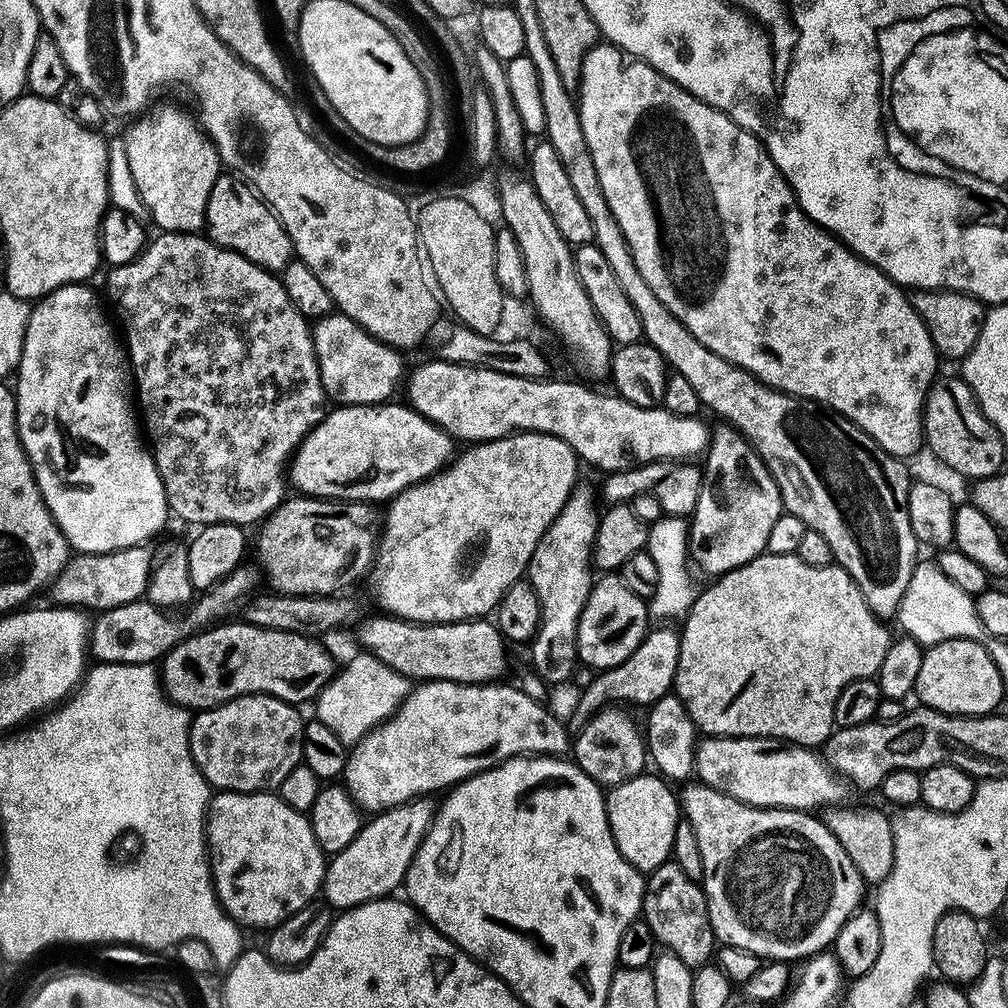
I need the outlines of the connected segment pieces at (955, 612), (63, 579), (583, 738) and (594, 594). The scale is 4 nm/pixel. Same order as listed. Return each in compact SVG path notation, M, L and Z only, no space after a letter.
M917 563L914 574L910 578L910 586L906 586L906 594L902 594L898 621L904 629L903 635L917 640L921 646L931 646L947 640L979 640L985 639L986 633L976 613L976 601L954 586L946 574L936 567L935 563Z
M151 547L123 548L117 552L102 554L76 554L56 575L50 585L51 603L66 608L81 609L82 604L95 610L117 608L141 599L148 591L148 573L152 571L154 552Z
M605 706L593 716L592 721L586 725L581 732L575 733L574 752L576 756L574 762L584 771L595 784L601 786L615 786L626 782L630 778L641 775L645 771L644 760L646 762L645 733L641 725L636 725L632 721L632 716L628 712L623 712L620 706Z
M601 575L593 583L586 598L586 606L582 606L582 614L578 618L576 654L579 663L588 668L596 668L592 670L603 670L626 662L626 658L630 658L630 654L634 654L634 650L638 650L638 646L644 641L649 627L649 601L634 594L634 590L626 586L623 575Z

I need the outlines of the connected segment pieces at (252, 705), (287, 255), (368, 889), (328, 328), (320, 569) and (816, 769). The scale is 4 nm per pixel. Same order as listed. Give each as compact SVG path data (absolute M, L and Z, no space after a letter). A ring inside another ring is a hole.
M239 696L217 708L197 711L192 717L192 729L188 735L190 750L198 770L206 782L222 792L266 792L279 789L282 778L294 770L304 758L302 734L305 721L293 705L273 696Z
M221 174L206 202L206 235L220 248L229 248L242 258L277 274L294 259L292 239L275 212L264 203L259 192L247 180L235 174Z
M417 796L415 800L408 800L405 804L399 804L389 808L386 812L377 812L371 817L369 822L361 823L360 833L346 846L346 850L335 853L327 861L324 869L324 886L322 896L333 909L347 910L356 908L359 904L365 904L371 900L382 900L393 895L395 888L399 889L404 882L404 876L408 873L410 862L422 842L422 838L427 834L428 828L432 825L432 820L436 816L438 807L435 799L428 796Z
M329 314L319 317L311 325L312 341L320 367L320 377L324 387L324 395L337 405L346 404L382 404L393 399L396 387L401 387L406 376L404 360L397 349L391 348L381 340L375 340L362 326L355 324L350 317L343 314Z
M296 494L285 499L264 517L256 536L256 560L259 571L268 579L273 593L282 596L331 596L339 593L344 575L363 577L371 569L378 543L378 512L363 500L325 500L318 496Z
M704 736L696 745L695 775L699 783L752 808L789 808L799 812L824 810L839 805L846 789L845 781L829 768L819 751L758 736Z

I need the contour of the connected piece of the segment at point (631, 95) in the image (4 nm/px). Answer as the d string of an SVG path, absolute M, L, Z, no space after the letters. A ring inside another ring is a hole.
M607 42L597 43L595 48L591 48L584 55L582 74L578 85L578 107L580 109L580 121L582 122L582 134L586 134L586 146L590 146L590 154L594 158L594 170L598 170L598 182L602 186L602 194L606 194L606 202L610 202L610 214L614 214L614 218L630 246L630 254L634 254L634 262L638 262L638 271L642 273L642 278L646 278L650 290L654 290L654 294L658 294L658 299L662 301L662 306L666 306L666 310L670 310L670 314L677 316L682 322L682 326L686 326L686 330L690 330L690 334L694 334L694 338L698 338L698 342L702 342L702 346L714 350L714 354L718 354L732 364L738 365L742 370L749 372L751 376L757 376L763 384L768 384L780 392L789 392L791 396L801 396L807 400L816 400L823 404L825 408L830 408L840 416L845 416L850 422L854 422L860 427L863 432L870 434L870 438L874 438L874 442L878 442L878 446L882 446L882 450L886 450L892 456L909 458L908 456L914 455L919 448L923 449L925 447L924 399L927 398L928 391L932 388L932 381L937 379L938 376L938 372L936 372L938 353L934 342L930 338L930 330L926 330L922 318L914 310L909 293L901 285L894 283L885 272L878 270L870 262L866 262L860 256L854 255L839 238L833 236L831 232L827 232L822 225L814 223L800 209L800 203L796 201L796 195L792 193L792 187L786 182L786 178L778 170L778 166L774 166L770 154L761 144L758 137L747 132L745 128L737 126L725 112L720 112L714 106L702 102L694 94L690 94L682 86L678 86L673 80L666 78L661 72L651 68L646 61L638 60L635 56L628 55L623 48L617 48L615 44Z

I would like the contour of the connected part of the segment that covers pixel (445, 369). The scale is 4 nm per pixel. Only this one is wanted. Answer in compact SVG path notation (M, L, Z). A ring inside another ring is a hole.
M431 358L431 359L432 360L426 361L425 364L418 365L417 368L413 370L413 372L411 369L411 371L409 371L407 373L406 388L407 388L407 384L408 384L408 397L406 397L406 400L407 400L407 403L410 405L410 407L413 408L413 410L415 410L418 414L422 414L423 416L425 416L425 418L427 420L429 420L430 422L434 422L438 427L440 427L442 429L442 431L448 433L449 436L455 438L457 441L468 440L468 441L464 441L464 442L471 442L472 444L482 444L486 440L501 440L504 436L513 435L513 433L515 433L515 432L517 432L517 433L521 433L521 432L545 432L546 434L550 434L551 436L557 436L558 438L562 438L565 442L567 442L567 444L569 446L572 447L572 449L574 451L576 451L577 457L579 457L579 459L581 461L583 461L583 463L585 460L586 463L593 464L593 466L596 468L601 468L601 470L602 470L601 473L604 473L604 474L611 474L613 472L619 471L622 467L625 467L627 465L627 462L628 462L628 461L626 461L628 458L628 454L631 454L631 456L634 458L633 461L636 461L637 463L652 463L652 461L658 460L658 459L670 460L673 462L686 462L689 460L697 459L696 456L698 456L698 455L700 455L700 457L701 457L707 451L707 448L708 448L709 444L711 443L710 428L707 428L707 426L702 421L700 421L699 417L696 417L696 416L680 416L680 415L672 414L669 411L666 411L663 406L656 406L656 408L648 408L649 405L646 405L646 404L643 404L643 405L631 404L630 401L628 401L628 400L621 400L619 395L611 394L612 396L603 396L602 393L595 392L594 389L587 388L587 386L584 384L575 384L575 382L572 380L552 380L553 378L545 378L543 380L531 380L530 378L522 378L521 376L515 376L514 374L506 374L505 372L499 372L498 370L490 370L489 368L482 368L482 367L473 366L470 364L451 364L450 362L446 362L445 360L441 360L439 358Z

